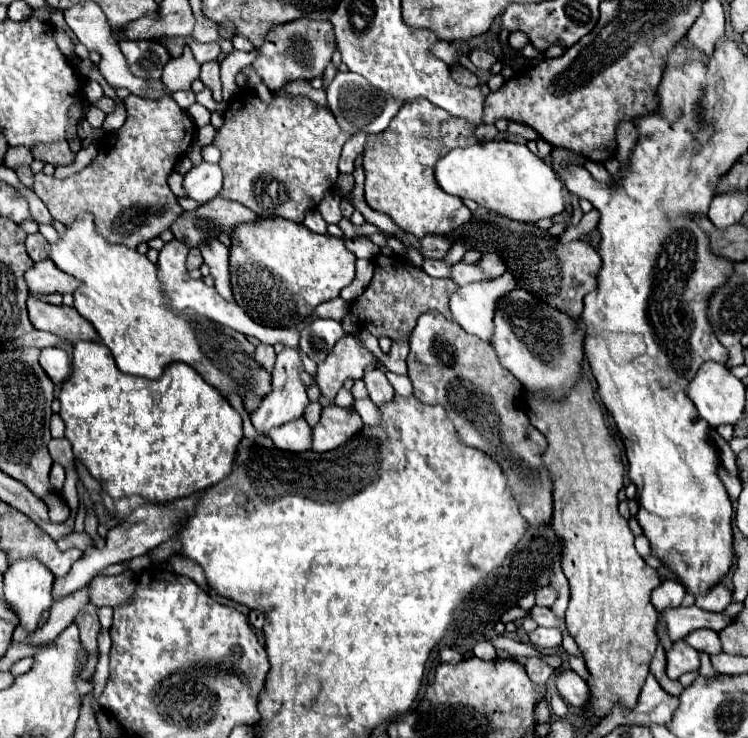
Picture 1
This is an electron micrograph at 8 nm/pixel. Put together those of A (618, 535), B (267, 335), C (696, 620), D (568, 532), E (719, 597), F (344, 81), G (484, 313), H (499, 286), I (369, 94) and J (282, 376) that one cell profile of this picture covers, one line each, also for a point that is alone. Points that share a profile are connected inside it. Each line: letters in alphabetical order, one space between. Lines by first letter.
A D
B
C
E
F I
G H
J

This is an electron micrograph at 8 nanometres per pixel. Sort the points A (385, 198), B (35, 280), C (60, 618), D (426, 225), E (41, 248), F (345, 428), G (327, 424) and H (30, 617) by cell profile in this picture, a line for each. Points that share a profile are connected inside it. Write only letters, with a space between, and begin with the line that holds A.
A D
B
C
E
F G
H

